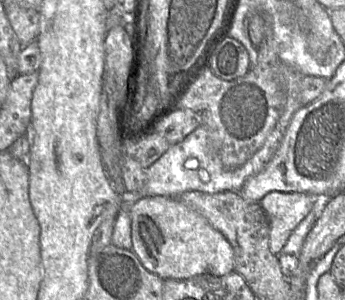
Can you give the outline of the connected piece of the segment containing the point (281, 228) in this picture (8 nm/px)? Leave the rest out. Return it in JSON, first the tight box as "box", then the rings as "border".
{"box":[259,191,317,255],"border":[[[271,191],[259,202],[265,211],[270,225],[270,250],[277,255],[282,252],[287,239],[317,203],[317,196],[300,192]]]}

